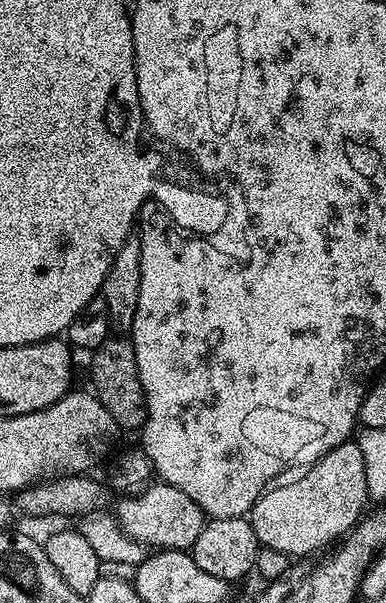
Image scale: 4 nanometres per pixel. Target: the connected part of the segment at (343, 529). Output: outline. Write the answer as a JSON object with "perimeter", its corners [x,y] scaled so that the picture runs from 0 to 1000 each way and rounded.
{"perimeter":[[[922,731],[878,736],[868,745],[850,748],[834,761],[788,776],[772,788],[780,788],[772,794],[759,794],[731,808],[699,806],[687,819],[674,821],[640,856],[661,877],[661,891],[676,907],[723,910],[723,917],[751,924],[801,920],[829,907],[850,909],[870,902],[925,872],[930,862],[948,852],[946,834],[959,833],[951,791],[940,779],[940,751]]]}

